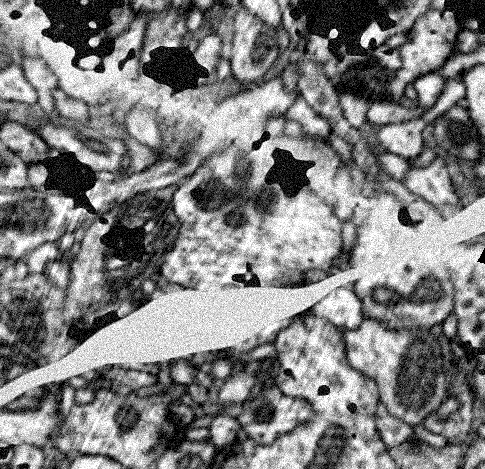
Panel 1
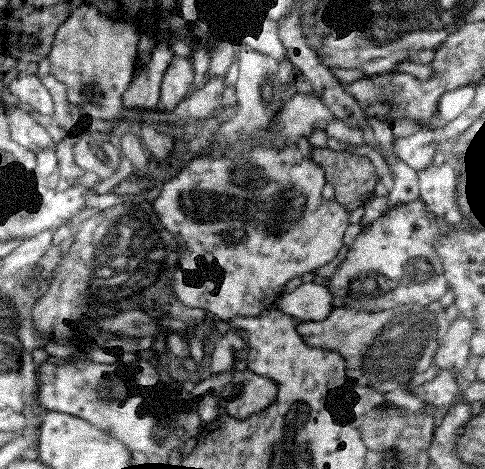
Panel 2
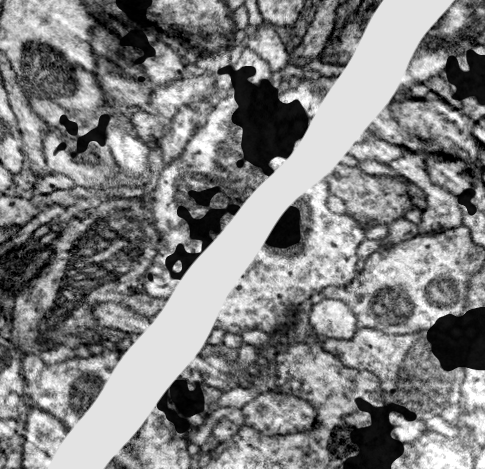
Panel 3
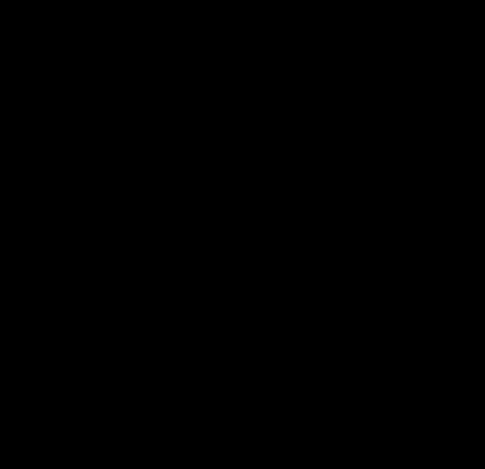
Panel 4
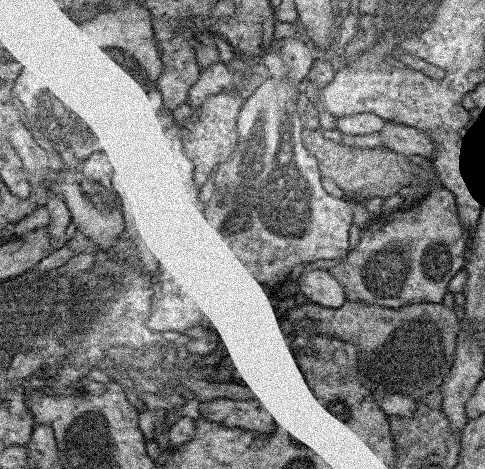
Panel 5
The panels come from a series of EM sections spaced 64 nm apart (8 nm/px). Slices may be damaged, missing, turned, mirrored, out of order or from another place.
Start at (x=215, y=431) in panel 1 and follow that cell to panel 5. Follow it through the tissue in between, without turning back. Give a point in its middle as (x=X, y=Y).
(x=184, y=432)

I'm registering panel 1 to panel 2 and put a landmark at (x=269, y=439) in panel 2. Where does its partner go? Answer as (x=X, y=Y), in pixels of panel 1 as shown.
(x=304, y=462)

